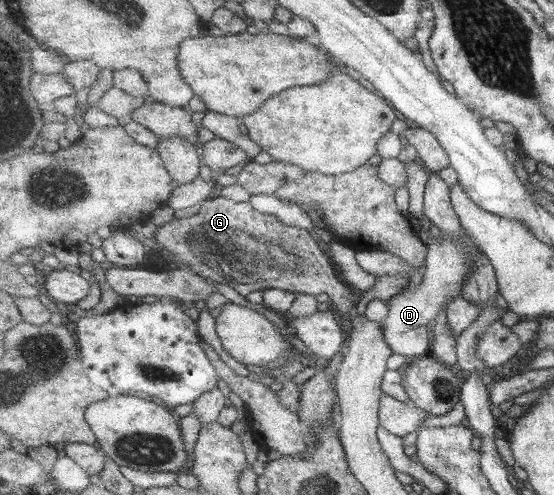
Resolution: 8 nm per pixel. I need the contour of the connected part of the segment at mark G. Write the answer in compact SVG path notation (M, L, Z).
M221 195L205 200L196 215L181 219L174 218L159 227L154 240L159 246L175 255L175 257L170 255L174 261L180 260L196 274L216 283L228 285L244 298L252 292L264 292L270 288L294 292L297 295L326 294L347 321L344 321L343 332L348 337L353 331L354 322L352 321L356 313L359 295L340 278L339 271L331 262L328 252L323 251L323 243L312 237L310 231L302 227L286 225L278 217L256 210L250 201L236 202Z

